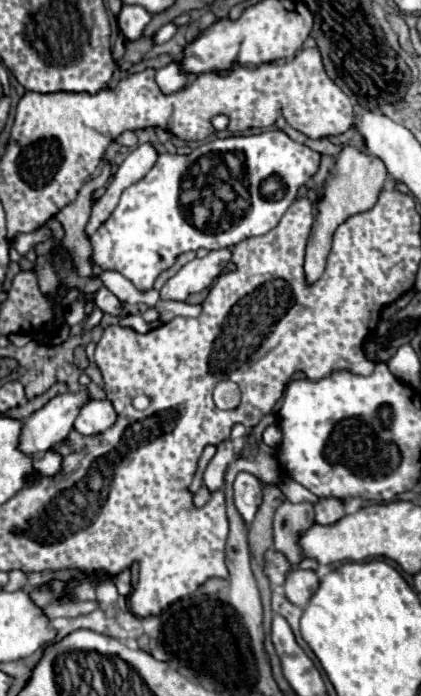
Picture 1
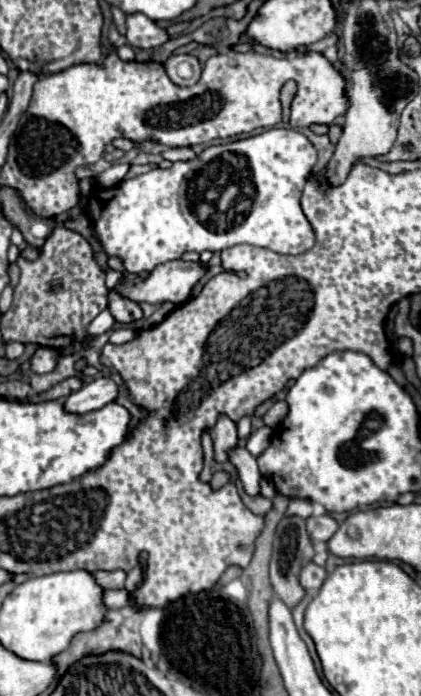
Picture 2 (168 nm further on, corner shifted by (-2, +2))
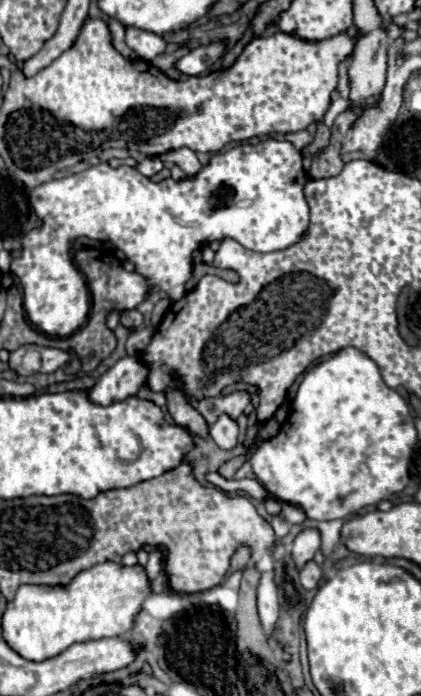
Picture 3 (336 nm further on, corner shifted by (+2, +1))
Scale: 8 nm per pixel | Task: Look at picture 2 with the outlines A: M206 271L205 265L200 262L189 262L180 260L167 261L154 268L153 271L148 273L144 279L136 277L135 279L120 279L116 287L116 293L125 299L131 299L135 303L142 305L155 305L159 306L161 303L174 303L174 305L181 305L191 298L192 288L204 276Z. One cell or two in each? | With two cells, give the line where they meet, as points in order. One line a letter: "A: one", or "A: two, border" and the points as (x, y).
A: one

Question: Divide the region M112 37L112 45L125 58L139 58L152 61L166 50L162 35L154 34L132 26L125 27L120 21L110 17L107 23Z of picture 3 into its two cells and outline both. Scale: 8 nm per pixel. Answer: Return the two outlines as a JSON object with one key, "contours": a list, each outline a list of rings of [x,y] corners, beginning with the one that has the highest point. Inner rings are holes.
{"contours":[[[[110,17],[107,23],[112,37],[112,45],[122,54],[125,58],[135,59],[136,54],[132,48],[128,47],[125,41],[125,26],[115,18]]],[[[132,26],[125,27],[125,41],[134,50],[136,57],[152,61],[166,50],[166,42],[162,35],[154,34]]]]}

